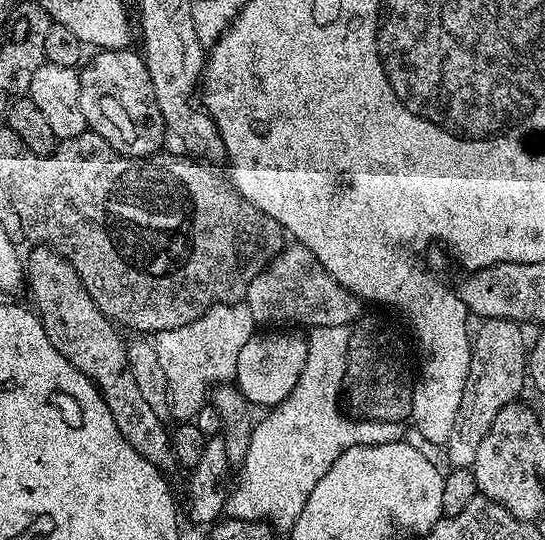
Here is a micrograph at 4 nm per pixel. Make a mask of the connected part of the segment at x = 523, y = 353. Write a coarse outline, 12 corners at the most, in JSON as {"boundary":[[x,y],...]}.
{"boundary":[[478,323],[447,465],[471,468],[529,378],[524,327]]}

